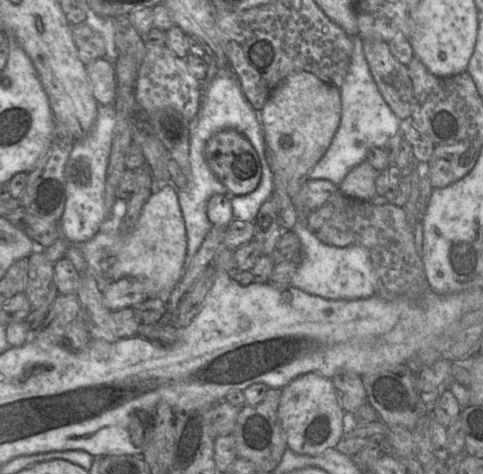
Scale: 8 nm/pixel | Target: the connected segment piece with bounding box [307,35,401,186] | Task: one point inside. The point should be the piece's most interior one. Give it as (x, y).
(367, 121)

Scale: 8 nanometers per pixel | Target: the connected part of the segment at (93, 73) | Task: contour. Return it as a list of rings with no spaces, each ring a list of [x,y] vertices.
[[[97,58],[86,65],[86,72],[97,103],[113,105],[117,87],[113,62],[105,58]]]

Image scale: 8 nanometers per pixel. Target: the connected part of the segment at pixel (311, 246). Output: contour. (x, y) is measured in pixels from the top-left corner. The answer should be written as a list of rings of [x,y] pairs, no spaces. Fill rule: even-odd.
[[[298,221],[291,228],[301,243],[300,263],[291,278],[290,284],[306,293],[329,300],[367,299],[376,295],[375,274],[370,252],[363,246],[351,245],[335,247],[321,242],[307,228],[305,222]]]

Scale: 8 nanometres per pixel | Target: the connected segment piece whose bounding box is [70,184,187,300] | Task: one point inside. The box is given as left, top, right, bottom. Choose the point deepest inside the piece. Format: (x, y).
(153, 252)

